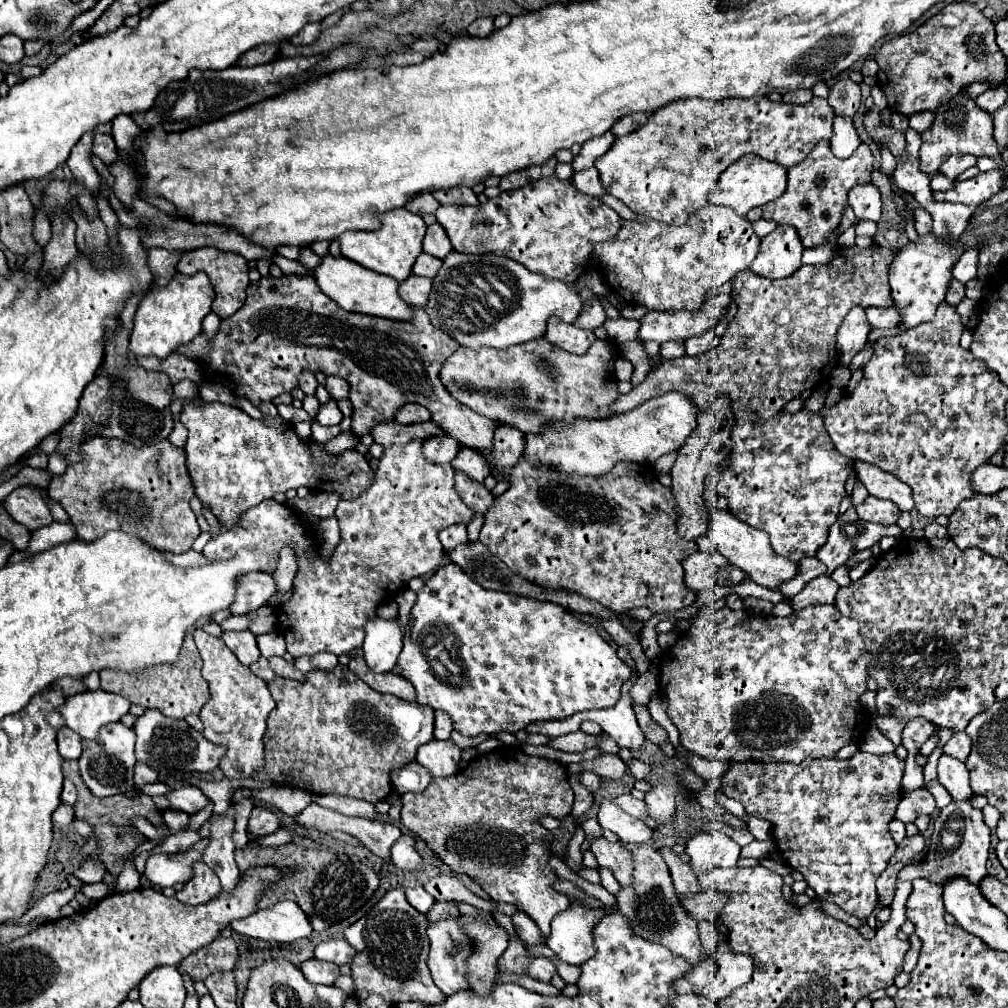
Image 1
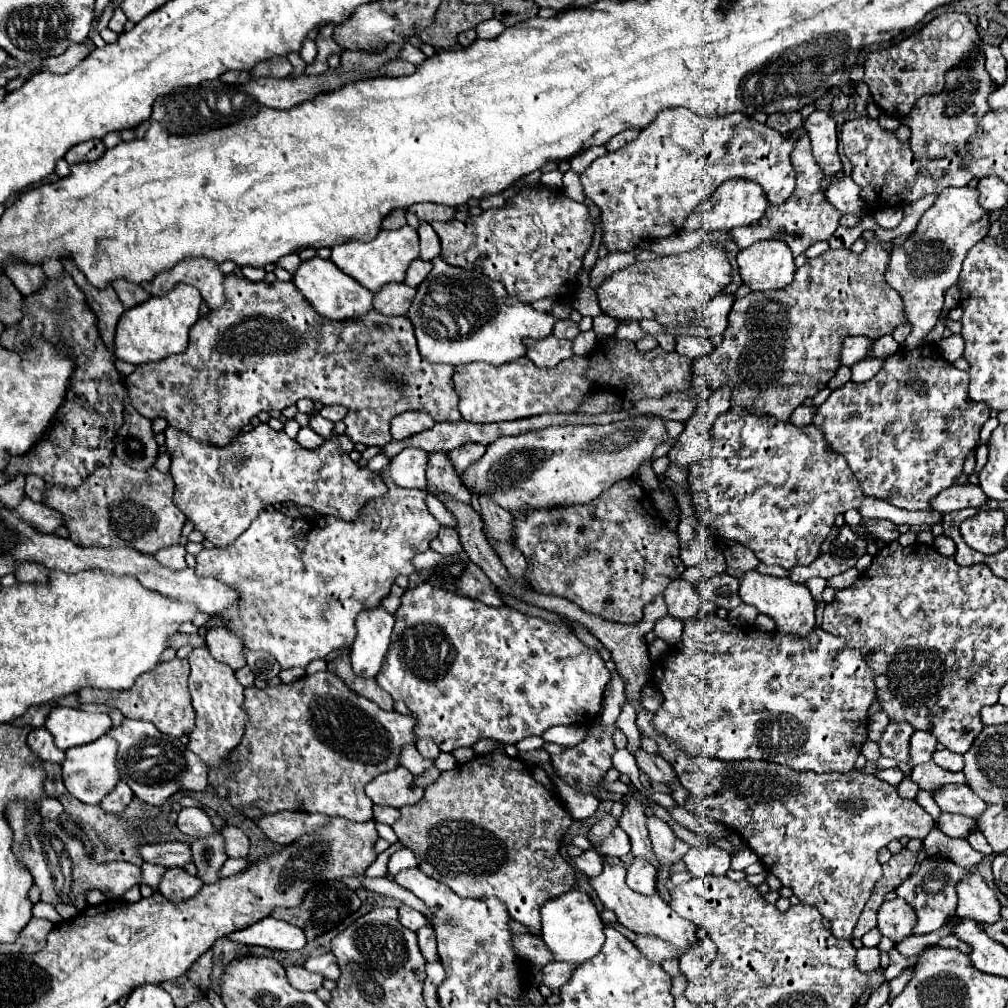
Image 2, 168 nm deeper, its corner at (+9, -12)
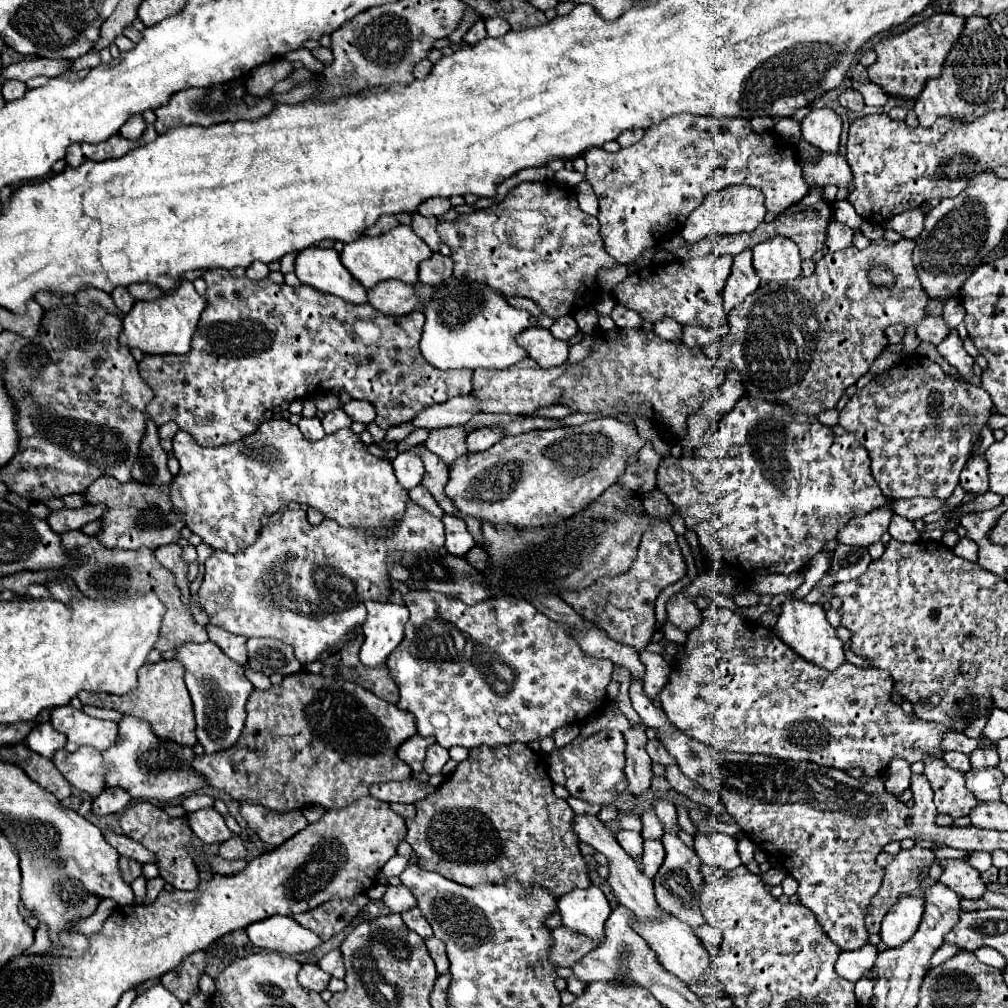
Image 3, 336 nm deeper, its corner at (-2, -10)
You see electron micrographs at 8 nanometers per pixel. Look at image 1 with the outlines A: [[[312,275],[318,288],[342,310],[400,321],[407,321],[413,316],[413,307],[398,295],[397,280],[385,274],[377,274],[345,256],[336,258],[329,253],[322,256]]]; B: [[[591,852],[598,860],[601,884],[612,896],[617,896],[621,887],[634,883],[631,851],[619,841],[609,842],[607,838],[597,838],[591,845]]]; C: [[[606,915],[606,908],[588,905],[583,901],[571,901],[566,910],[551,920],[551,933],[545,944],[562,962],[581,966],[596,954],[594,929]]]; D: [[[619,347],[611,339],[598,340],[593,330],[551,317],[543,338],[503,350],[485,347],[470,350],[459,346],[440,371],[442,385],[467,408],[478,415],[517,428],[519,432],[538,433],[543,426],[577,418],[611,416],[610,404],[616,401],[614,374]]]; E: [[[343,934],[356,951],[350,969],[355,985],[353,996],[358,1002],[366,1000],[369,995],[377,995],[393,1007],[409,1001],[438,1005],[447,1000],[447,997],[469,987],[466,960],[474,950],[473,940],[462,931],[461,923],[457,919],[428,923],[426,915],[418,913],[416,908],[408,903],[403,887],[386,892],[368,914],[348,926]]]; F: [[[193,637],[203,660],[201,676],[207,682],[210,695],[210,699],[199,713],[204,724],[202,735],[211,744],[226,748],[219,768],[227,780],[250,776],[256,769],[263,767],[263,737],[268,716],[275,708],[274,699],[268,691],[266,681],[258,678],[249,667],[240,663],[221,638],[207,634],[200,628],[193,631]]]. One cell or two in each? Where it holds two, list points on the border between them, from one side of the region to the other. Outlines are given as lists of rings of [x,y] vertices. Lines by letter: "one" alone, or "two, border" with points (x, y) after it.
A: one
B: two, border (600, 868), (605, 867), (609, 870), (621, 886)
C: one
D: two, border (543, 338), (554, 346), (576, 354), (583, 353), (597, 339)
E: two, border (429, 923), (426, 929), (429, 941), (426, 963), (433, 983), (446, 997)
F: one

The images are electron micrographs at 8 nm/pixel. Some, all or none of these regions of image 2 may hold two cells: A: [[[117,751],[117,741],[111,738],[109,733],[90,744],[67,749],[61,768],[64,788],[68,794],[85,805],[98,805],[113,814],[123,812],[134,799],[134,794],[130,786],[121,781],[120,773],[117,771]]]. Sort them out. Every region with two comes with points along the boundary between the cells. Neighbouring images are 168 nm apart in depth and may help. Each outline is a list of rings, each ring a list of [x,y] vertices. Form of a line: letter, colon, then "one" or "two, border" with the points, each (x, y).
A: two, border (120, 782), (115, 785), (98, 805)

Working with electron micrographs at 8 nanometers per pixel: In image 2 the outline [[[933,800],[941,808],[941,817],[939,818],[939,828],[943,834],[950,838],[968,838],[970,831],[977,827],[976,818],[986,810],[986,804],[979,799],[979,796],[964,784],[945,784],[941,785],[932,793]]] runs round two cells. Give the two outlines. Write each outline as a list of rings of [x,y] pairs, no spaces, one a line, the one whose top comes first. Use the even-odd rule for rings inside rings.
[[[966,783],[941,785],[932,796],[942,813],[965,815],[970,819],[976,819],[986,810],[985,802],[981,801]]]
[[[941,813],[939,818],[939,828],[950,838],[968,838],[970,831],[975,827],[976,819],[970,819],[969,816]]]

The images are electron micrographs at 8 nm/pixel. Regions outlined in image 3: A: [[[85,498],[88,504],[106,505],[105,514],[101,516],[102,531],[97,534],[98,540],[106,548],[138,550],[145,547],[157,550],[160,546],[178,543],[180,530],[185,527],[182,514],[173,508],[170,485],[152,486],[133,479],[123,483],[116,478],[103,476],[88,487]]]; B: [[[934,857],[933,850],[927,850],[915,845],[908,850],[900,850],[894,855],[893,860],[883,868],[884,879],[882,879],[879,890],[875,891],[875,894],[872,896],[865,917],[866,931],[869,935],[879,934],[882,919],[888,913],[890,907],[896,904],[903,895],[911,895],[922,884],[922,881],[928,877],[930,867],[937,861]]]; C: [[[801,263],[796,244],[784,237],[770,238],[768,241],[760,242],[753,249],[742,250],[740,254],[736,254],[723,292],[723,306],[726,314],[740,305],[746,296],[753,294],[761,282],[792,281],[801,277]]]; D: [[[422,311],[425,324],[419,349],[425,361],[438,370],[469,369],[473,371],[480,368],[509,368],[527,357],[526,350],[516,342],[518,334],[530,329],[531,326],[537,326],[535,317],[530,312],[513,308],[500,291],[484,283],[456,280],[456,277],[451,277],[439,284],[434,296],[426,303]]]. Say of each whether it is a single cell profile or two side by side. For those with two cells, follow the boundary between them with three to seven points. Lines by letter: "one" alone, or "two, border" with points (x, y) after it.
A: one
B: one
C: two, border (753, 249), (752, 265), (762, 281)
D: one

